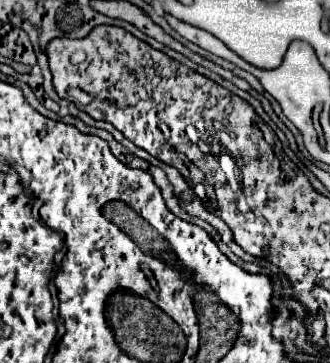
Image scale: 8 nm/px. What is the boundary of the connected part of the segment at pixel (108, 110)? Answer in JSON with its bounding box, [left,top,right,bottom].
[45,26,217,168]

